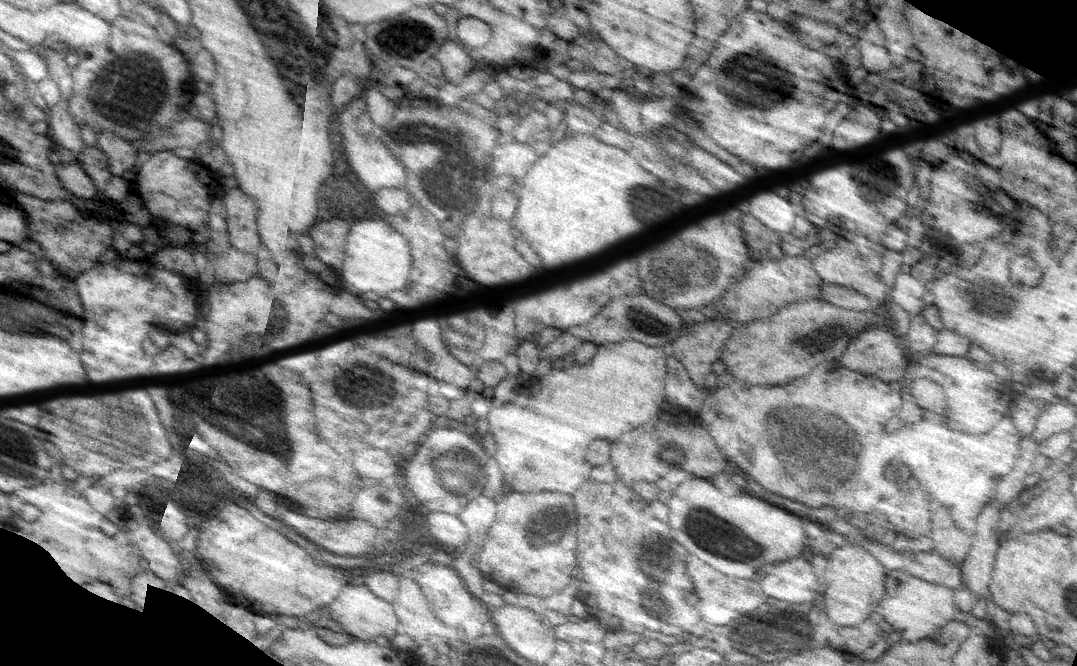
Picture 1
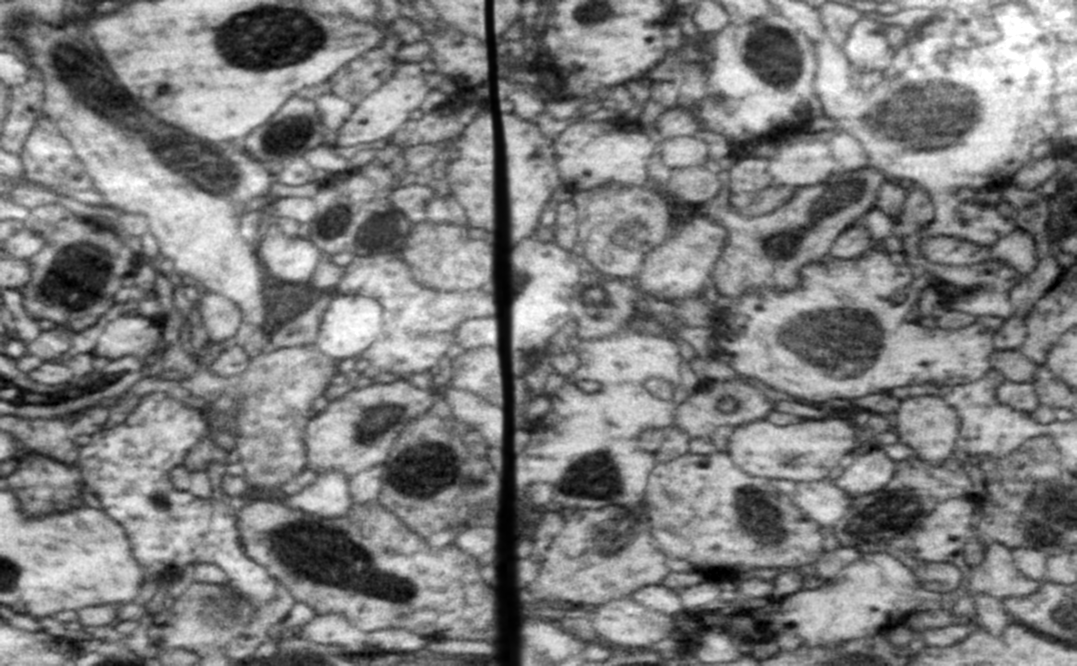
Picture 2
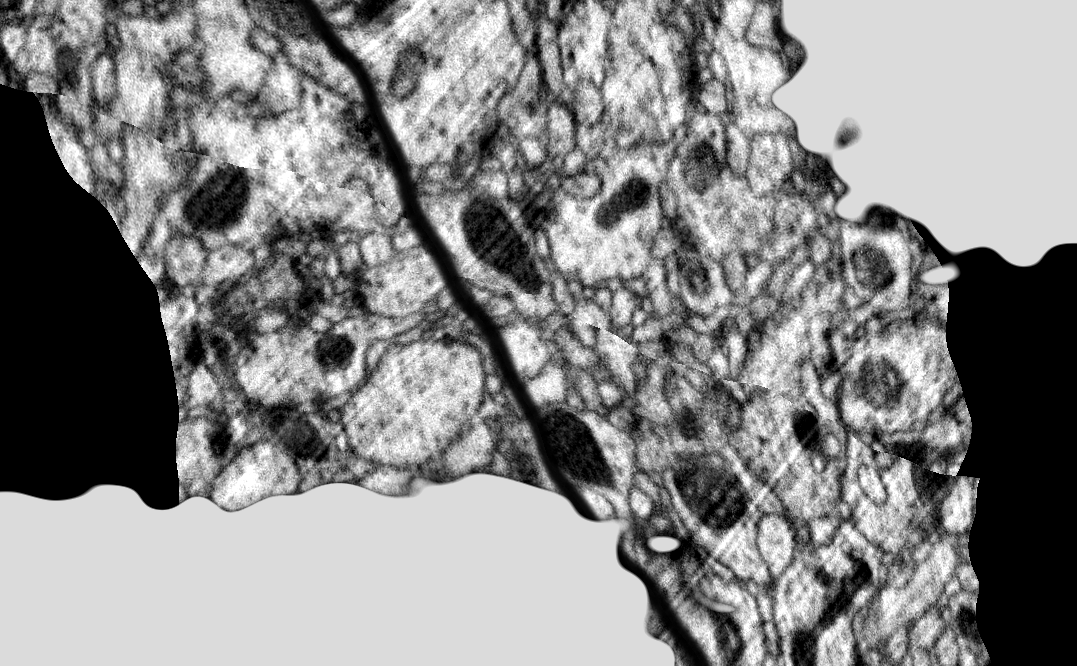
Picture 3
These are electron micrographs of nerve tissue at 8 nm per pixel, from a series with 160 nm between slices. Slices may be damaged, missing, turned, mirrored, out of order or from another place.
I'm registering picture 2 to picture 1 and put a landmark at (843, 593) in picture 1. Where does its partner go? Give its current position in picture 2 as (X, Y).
(928, 451)

